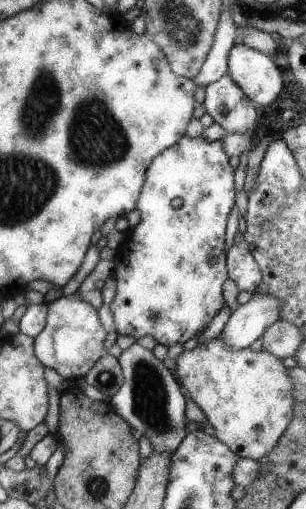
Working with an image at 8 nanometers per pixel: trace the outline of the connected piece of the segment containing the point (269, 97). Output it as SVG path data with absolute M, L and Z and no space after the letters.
M236 42L227 54L226 72L245 97L259 109L269 106L283 86L281 72L273 64L271 56L248 48L240 42Z

